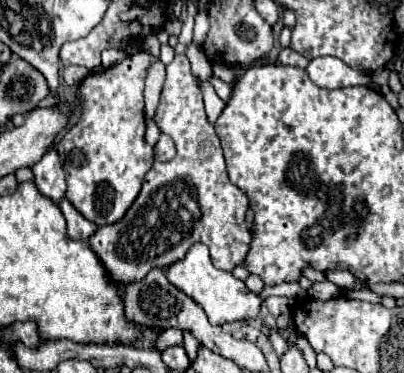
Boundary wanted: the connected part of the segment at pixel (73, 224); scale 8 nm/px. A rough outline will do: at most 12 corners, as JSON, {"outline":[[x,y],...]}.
{"outline":[[65,197],[59,207],[67,219],[67,235],[87,241],[97,225],[87,221]]}

